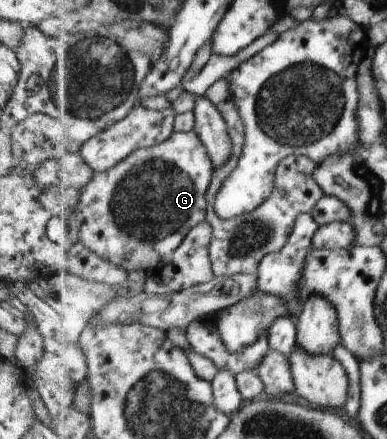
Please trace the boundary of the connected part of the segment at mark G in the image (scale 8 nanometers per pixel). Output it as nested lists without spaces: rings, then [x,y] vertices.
[[[195,129],[189,132],[174,131],[161,144],[143,146],[132,152],[108,172],[95,172],[84,189],[71,195],[84,245],[127,272],[146,269],[151,273],[181,247],[193,227],[207,221],[207,197],[214,172],[207,147]]]

